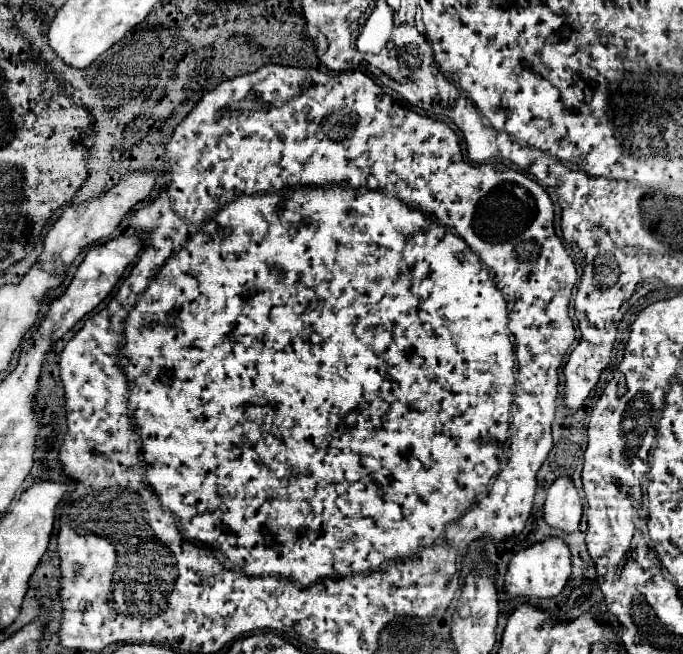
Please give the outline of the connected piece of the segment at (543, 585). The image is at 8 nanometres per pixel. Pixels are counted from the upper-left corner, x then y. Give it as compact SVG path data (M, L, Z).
M554 537L554 539L546 539L544 543L536 543L512 557L508 573L506 573L504 593L512 601L522 597L550 599L562 593L568 577L570 577L570 551L562 539Z

